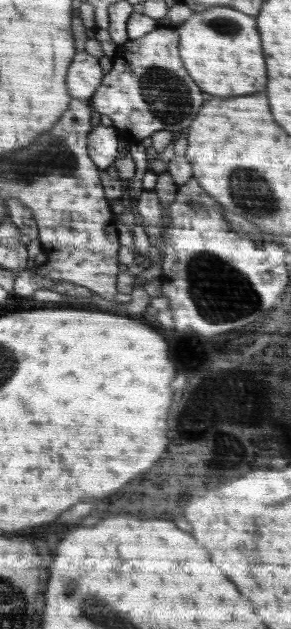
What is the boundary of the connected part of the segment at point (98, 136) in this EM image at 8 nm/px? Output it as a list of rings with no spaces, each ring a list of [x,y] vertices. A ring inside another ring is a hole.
[[[102,123],[94,127],[94,132],[89,134],[89,154],[94,163],[97,163],[98,169],[104,171],[110,168],[118,152],[120,152],[120,144],[114,127],[105,126]]]

